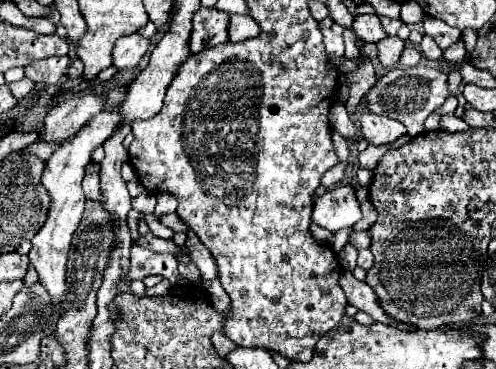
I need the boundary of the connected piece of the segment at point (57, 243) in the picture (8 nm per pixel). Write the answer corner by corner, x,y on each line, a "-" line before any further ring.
108,98
104,100
104,110
90,118
76,134
70,138
70,142
64,142
48,160
46,168
42,174
42,184
50,192
52,198
52,210
48,212
46,224
38,230
38,234
32,238
32,250
28,254
32,268
36,268
40,282
44,288
50,292
52,302
58,306
62,294
64,294
64,278
66,278
66,260
70,252
70,242
72,234
78,228
84,212
84,192
82,192
82,178
86,176
86,166
92,162
92,152
102,146
108,138
114,136
114,132
120,128
124,122
122,112
118,110
122,106
116,102
110,102

